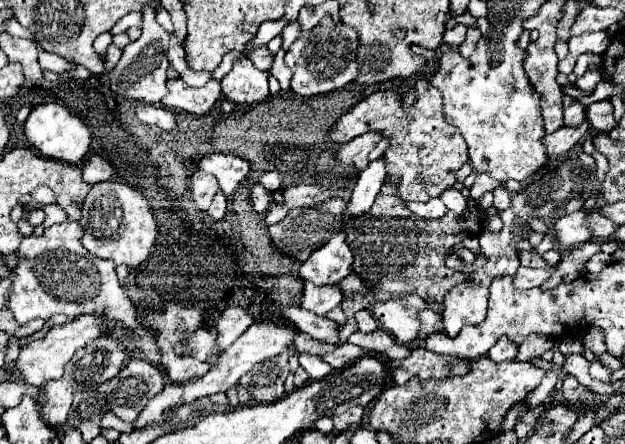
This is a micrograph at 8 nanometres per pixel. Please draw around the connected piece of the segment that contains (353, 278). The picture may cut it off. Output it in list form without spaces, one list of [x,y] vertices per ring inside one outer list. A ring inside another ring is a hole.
[[[352,272],[350,276],[346,276],[346,278],[338,284],[338,288],[344,292],[344,298],[350,298],[352,292],[366,292],[364,282],[362,282],[354,272]]]

